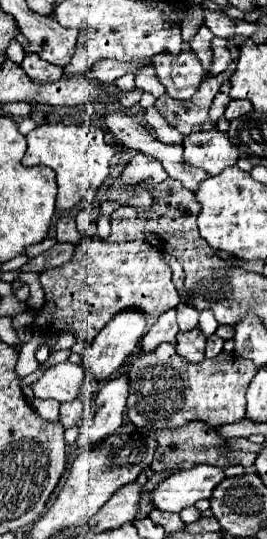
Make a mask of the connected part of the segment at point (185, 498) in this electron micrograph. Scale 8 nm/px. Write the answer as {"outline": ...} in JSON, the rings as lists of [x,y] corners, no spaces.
{"outline":[[[197,464],[189,470],[167,476],[153,492],[153,506],[165,512],[181,512],[197,500],[209,498],[211,490],[225,480],[225,468],[211,464]]]}

